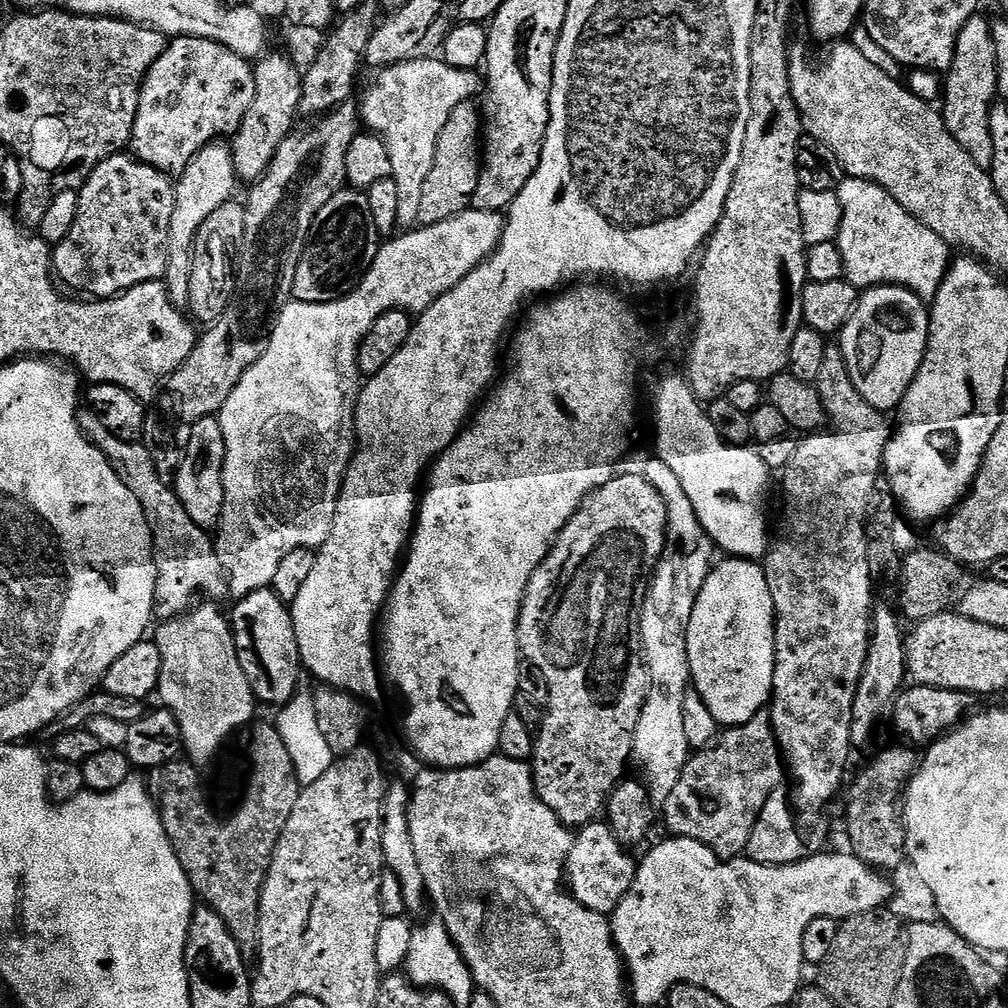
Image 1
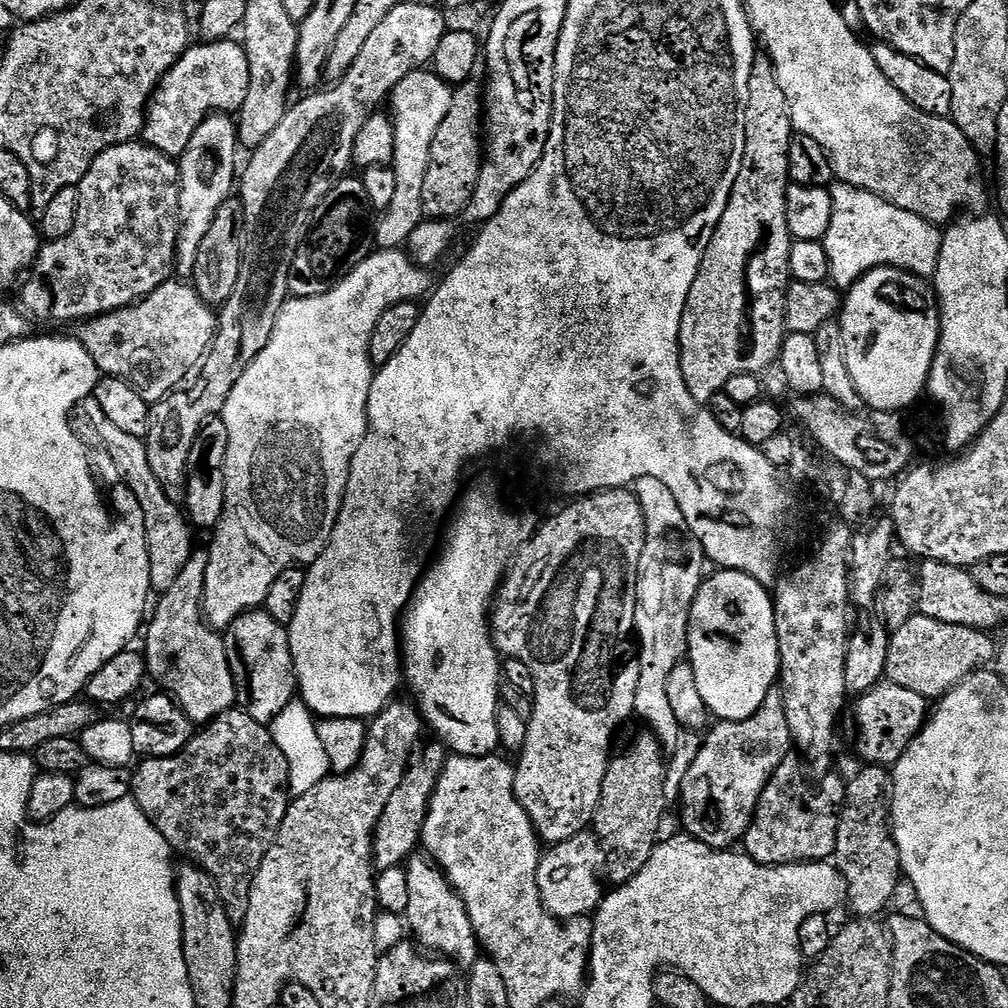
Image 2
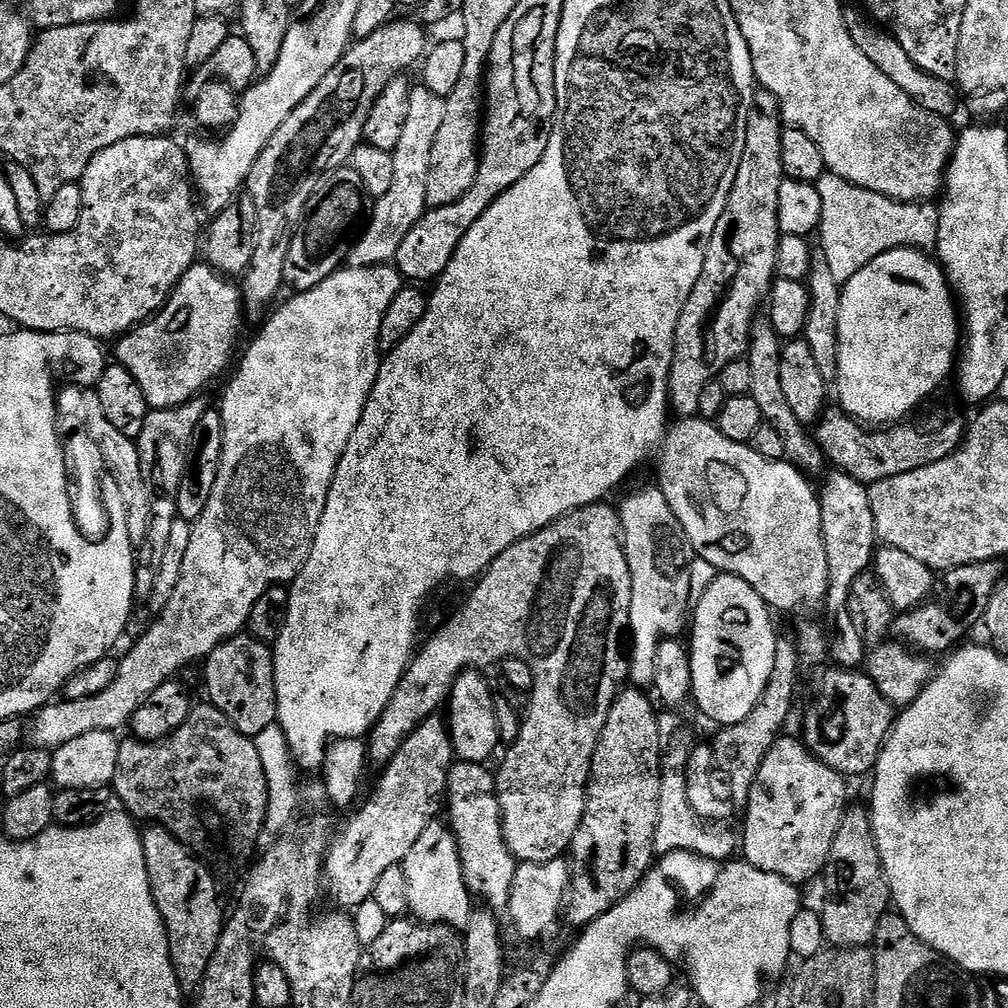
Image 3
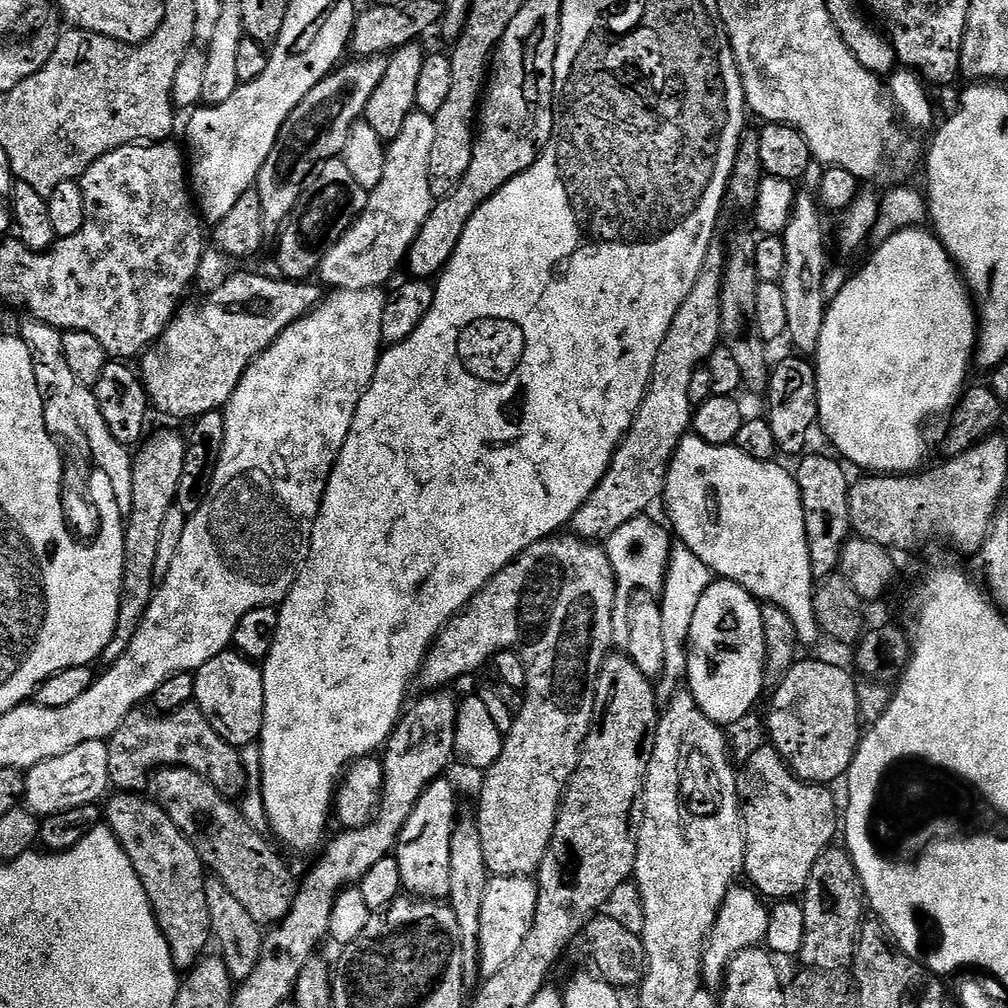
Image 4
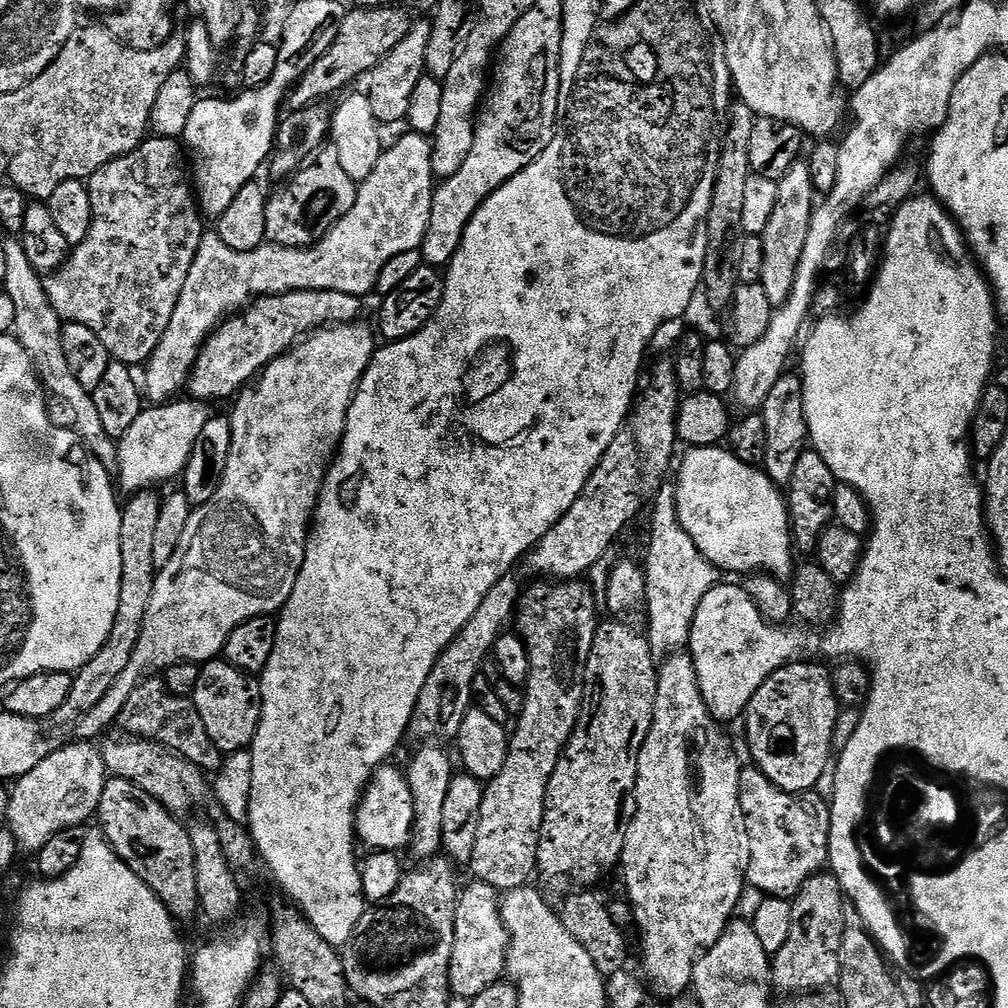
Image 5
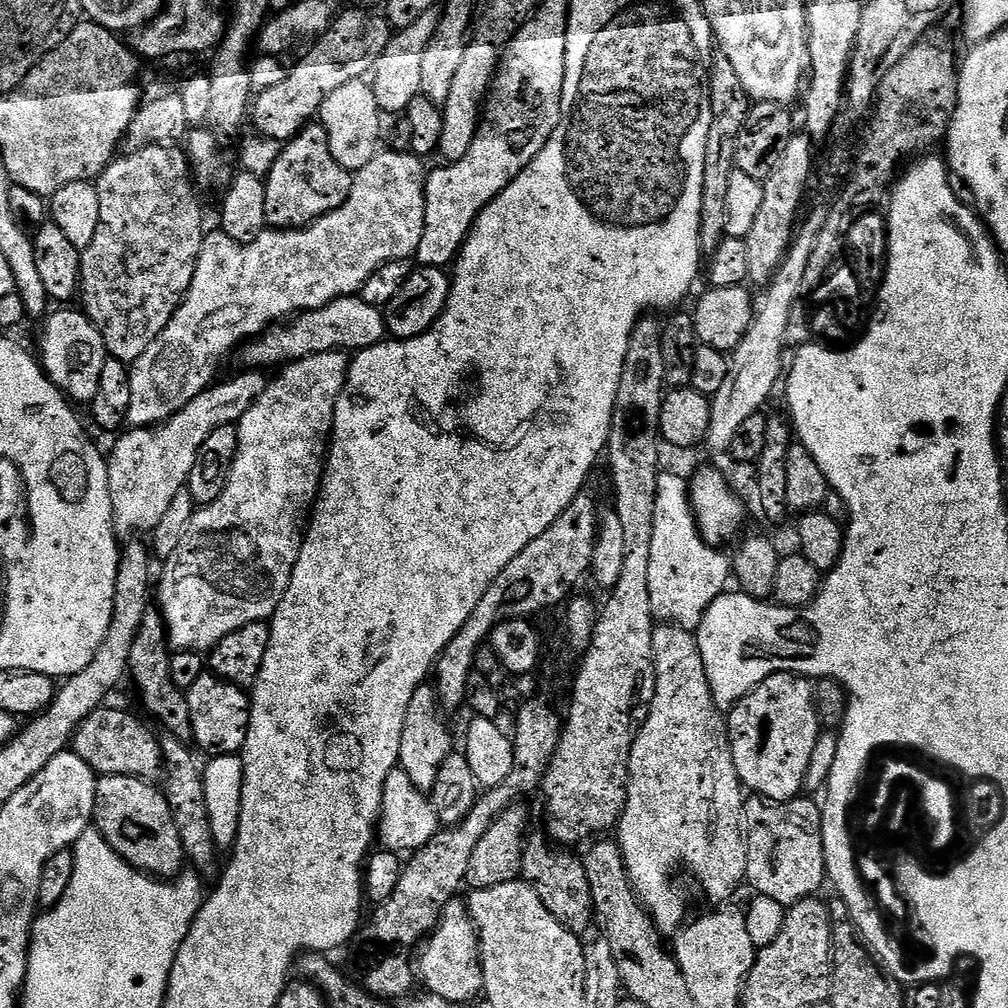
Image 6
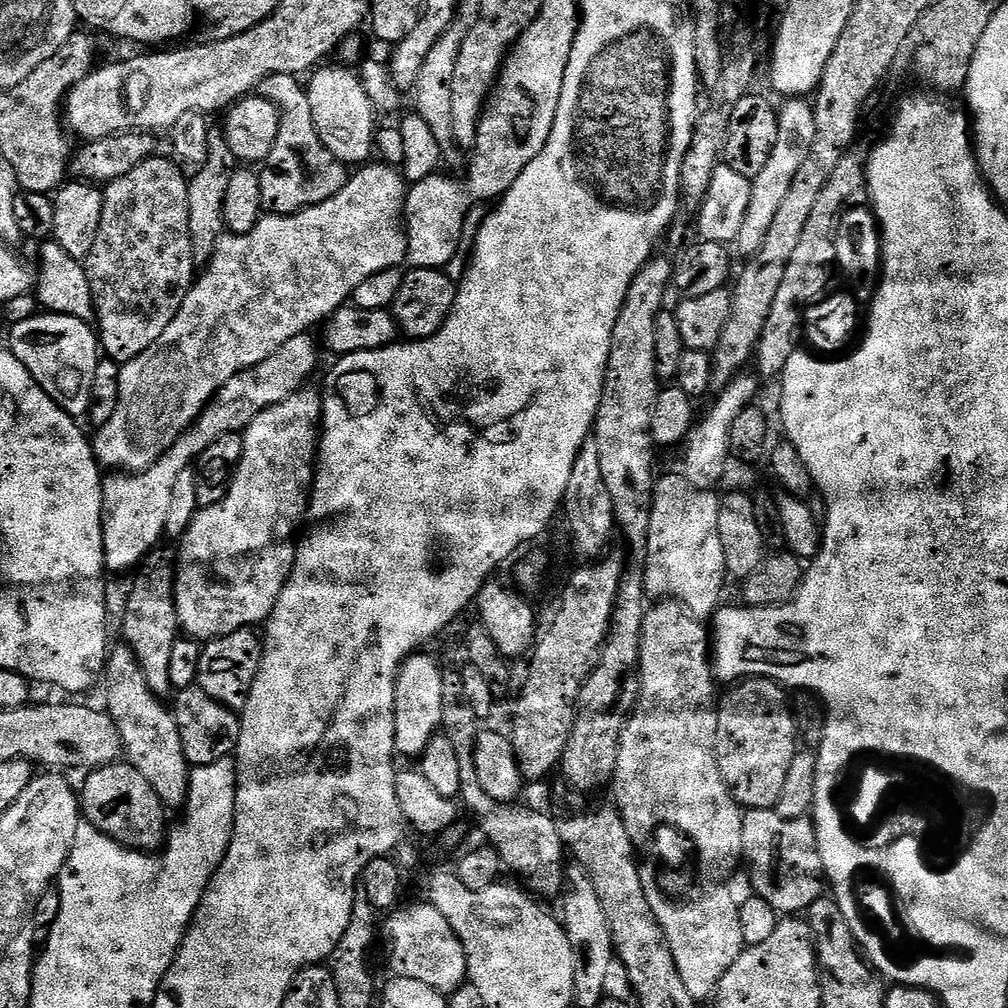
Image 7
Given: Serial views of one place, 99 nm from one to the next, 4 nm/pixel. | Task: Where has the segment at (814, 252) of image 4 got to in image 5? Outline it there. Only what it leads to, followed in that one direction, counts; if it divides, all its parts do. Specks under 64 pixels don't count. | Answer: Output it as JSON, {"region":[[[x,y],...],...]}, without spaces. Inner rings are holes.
{"region":[[[798,162],[790,166],[788,173],[778,182],[778,202],[774,202],[774,214],[770,214],[770,222],[766,222],[762,237],[764,261],[759,284],[766,290],[766,298],[770,298],[773,306],[786,303],[794,286],[798,258],[802,258],[802,249],[806,247],[806,234],[810,231],[810,218],[817,203],[818,193],[808,163]]]}

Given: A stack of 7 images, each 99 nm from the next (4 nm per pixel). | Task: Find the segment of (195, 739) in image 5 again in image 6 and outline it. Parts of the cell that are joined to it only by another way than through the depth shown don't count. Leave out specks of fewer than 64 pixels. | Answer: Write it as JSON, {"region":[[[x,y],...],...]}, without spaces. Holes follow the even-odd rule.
{"region":[[[150,610],[142,624],[138,626],[138,634],[134,637],[134,646],[130,646],[130,680],[136,683],[136,692],[140,695],[140,704],[144,707],[143,715],[149,721],[161,724],[167,735],[175,740],[185,742],[192,740],[192,727],[190,726],[190,702],[188,693],[183,688],[174,686],[170,678],[170,658],[172,652],[168,643],[168,629],[164,626],[164,617],[159,611]]]}

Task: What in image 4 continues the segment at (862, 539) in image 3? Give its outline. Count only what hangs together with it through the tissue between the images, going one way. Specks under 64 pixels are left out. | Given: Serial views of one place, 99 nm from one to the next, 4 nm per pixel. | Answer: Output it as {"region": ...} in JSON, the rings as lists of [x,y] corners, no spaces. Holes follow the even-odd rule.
{"region":[[[805,455],[799,461],[801,464],[794,468],[794,475],[802,498],[802,510],[806,518],[812,575],[817,581],[823,582],[839,569],[840,555],[844,549],[844,544],[853,531],[850,498],[848,497],[850,477],[848,478],[847,474],[844,473],[845,465],[835,455],[832,455],[833,457],[807,456]]]}

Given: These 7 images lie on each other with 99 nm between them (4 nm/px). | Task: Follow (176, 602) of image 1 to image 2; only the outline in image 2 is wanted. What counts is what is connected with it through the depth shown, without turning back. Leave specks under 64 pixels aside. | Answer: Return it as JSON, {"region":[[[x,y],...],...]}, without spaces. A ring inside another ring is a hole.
{"region":[[[95,398],[89,399],[83,405],[83,411],[106,446],[115,470],[126,482],[138,502],[144,516],[142,517],[142,523],[144,525],[144,535],[147,538],[147,550],[150,554],[152,588],[155,593],[162,594],[173,585],[174,579],[181,573],[183,566],[194,554],[194,548],[192,548],[193,529],[181,507],[179,510],[168,496],[165,485],[162,482],[152,484],[152,476],[157,473],[157,469],[147,456],[145,441],[139,436],[123,433],[110,418],[106,417],[106,414],[102,411],[102,406],[98,406]]]}

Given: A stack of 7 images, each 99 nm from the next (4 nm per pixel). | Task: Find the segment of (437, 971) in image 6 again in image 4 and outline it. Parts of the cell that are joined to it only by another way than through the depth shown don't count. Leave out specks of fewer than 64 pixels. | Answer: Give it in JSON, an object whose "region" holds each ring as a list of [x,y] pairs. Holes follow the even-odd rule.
{"region":[[[492,876],[489,879],[480,915],[480,971],[485,977],[498,974],[498,970],[518,954],[532,928],[539,898],[540,889],[535,879],[527,876]]]}

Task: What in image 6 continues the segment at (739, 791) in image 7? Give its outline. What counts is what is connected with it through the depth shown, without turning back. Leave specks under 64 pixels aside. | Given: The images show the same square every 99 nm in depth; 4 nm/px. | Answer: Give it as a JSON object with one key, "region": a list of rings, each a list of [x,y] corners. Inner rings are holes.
{"region":[[[775,672],[733,704],[726,716],[734,770],[749,793],[784,804],[805,791],[807,766],[820,733],[814,702],[814,684],[807,676]]]}

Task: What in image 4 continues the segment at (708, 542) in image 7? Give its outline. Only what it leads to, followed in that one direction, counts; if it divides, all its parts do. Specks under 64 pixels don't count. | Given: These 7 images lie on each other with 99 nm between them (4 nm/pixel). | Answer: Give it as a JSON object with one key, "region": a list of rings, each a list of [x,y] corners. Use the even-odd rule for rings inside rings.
{"region":[[[681,544],[673,547],[671,562],[668,564],[667,580],[660,594],[666,657],[663,663],[664,672],[655,685],[655,689],[657,707],[662,710],[668,708],[669,703],[687,679],[688,647],[691,641],[694,613],[713,580],[711,569],[689,548]]]}

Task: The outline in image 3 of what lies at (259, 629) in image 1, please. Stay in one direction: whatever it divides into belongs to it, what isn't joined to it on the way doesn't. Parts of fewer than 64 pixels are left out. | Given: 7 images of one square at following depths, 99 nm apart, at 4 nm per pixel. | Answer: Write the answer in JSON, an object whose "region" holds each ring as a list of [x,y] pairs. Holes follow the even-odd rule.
{"region":[[[241,634],[222,642],[203,661],[207,703],[213,704],[244,736],[255,738],[276,724],[274,652],[265,641]]]}

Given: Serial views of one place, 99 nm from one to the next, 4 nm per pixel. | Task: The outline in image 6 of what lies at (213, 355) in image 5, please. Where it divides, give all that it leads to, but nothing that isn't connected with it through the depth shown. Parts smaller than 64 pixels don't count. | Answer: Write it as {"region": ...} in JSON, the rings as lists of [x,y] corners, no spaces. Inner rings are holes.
{"region":[[[359,295],[343,296],[337,300],[331,300],[326,306],[315,308],[309,312],[299,313],[295,318],[287,322],[277,322],[265,330],[263,336],[257,336],[245,343],[239,349],[238,357],[244,363],[243,367],[248,370],[269,370],[277,366],[292,364],[295,360],[310,358],[314,354],[326,354],[327,352],[347,352],[355,354],[364,348],[369,348],[381,343],[385,339],[386,329],[384,326],[384,314],[379,307],[360,300]]]}

